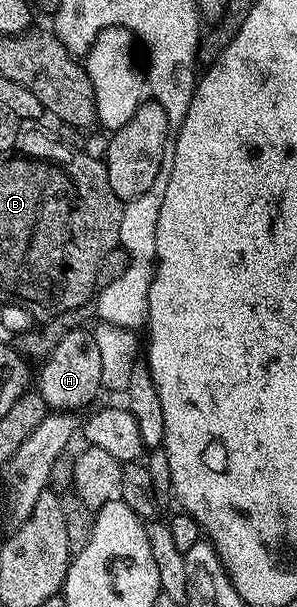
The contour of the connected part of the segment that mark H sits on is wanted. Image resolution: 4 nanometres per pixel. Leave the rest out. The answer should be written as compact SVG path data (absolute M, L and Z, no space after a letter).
M90 328L70 329L65 339L61 339L57 347L53 347L42 365L43 370L37 373L37 377L43 382L37 385L37 392L45 399L48 410L80 411L79 409L85 408L101 392L100 348L97 347L97 339Z

